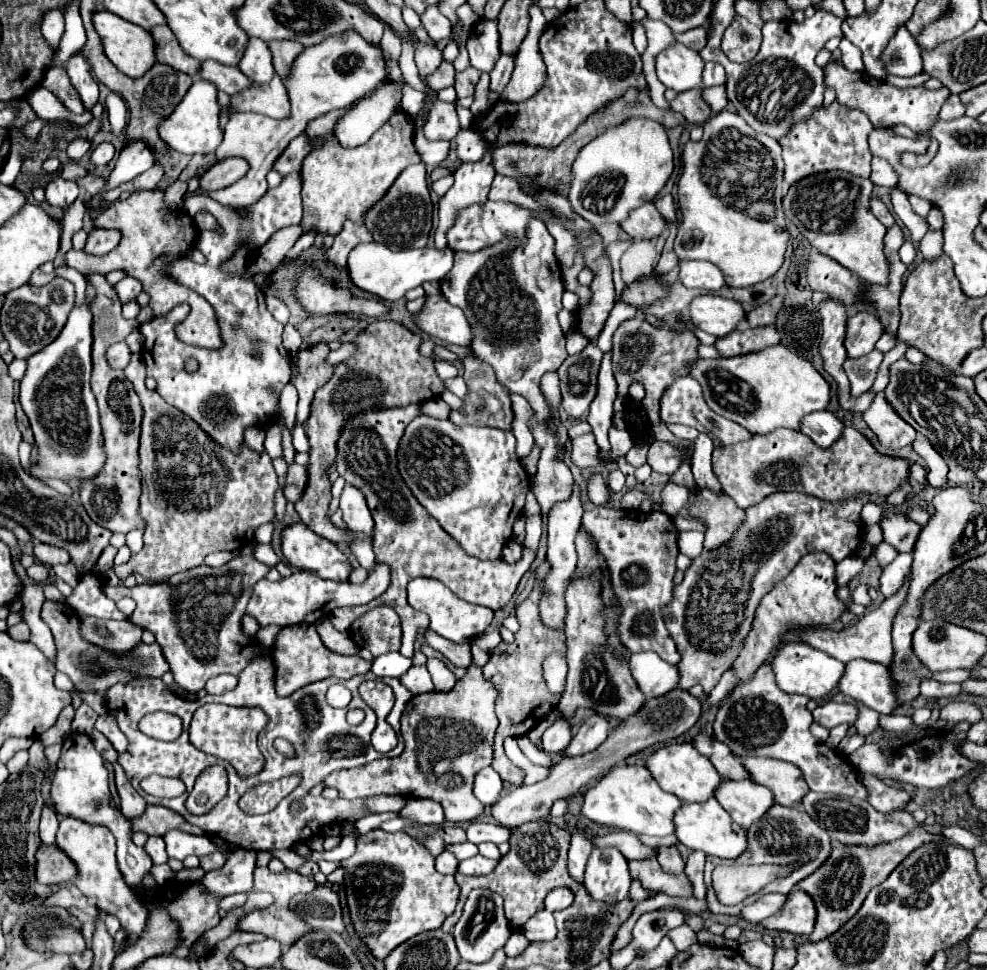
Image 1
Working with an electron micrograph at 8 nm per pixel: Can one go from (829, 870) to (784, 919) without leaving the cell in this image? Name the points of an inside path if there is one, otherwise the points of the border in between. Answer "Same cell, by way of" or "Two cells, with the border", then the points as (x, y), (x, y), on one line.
Two cells, with the border (796, 887), (804, 891), (805, 894), (808, 894), (809, 898), (812, 898), (817, 913), (813, 931), (807, 938)

